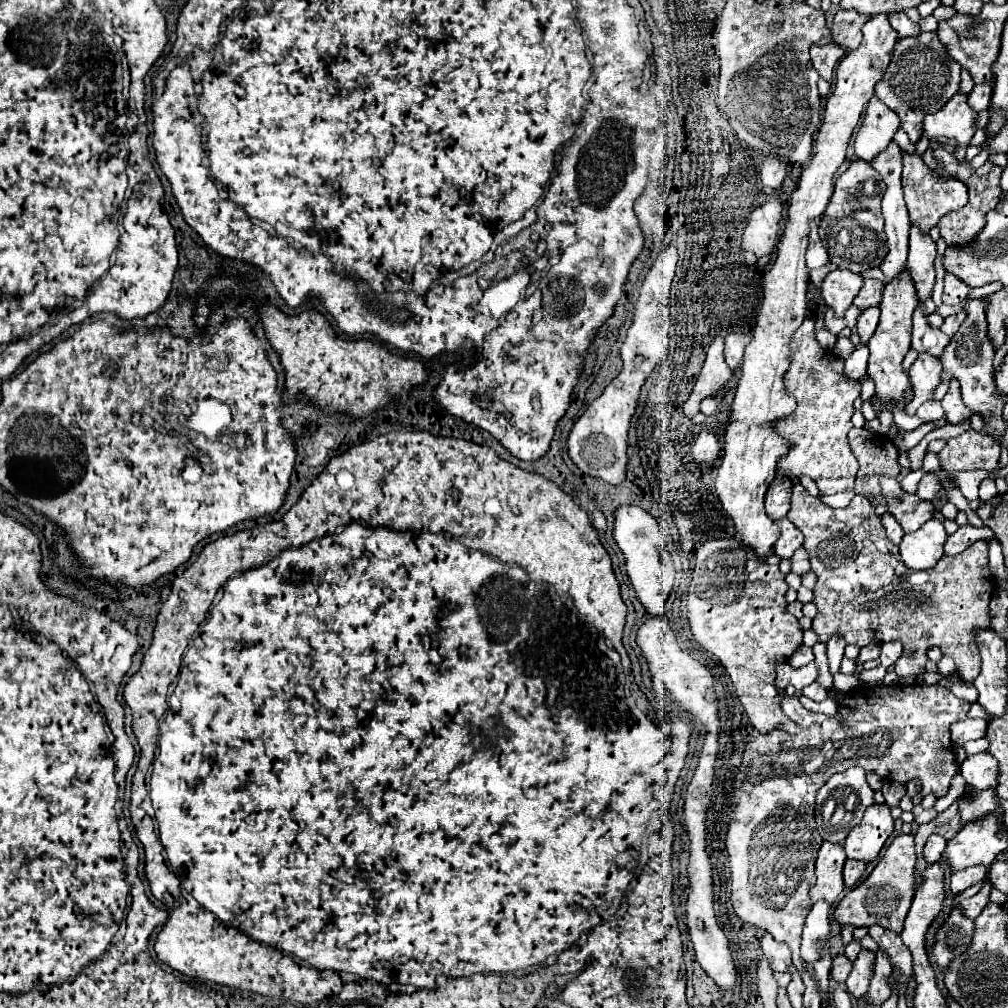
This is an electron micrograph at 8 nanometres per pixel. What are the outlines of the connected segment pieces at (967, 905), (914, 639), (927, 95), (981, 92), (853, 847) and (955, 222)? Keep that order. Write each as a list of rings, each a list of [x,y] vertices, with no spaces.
[[[989,879],[981,885],[981,889],[979,889],[979,893],[977,895],[973,895],[971,899],[965,899],[965,901],[961,901],[961,903],[957,903],[957,907],[963,907],[963,911],[967,911],[967,915],[971,917],[971,919],[975,919],[983,909],[985,909],[985,905],[989,903],[989,895],[991,895],[991,883],[989,883]]]
[[[795,483],[787,517],[805,535],[803,547],[809,553],[811,571],[817,575],[817,583],[813,587],[817,615],[811,629],[819,635],[821,643],[827,643],[833,635],[839,635],[857,647],[901,641],[903,653],[895,663],[895,673],[899,677],[925,673],[927,649],[939,647],[945,657],[951,657],[957,663],[957,671],[965,681],[971,683],[979,675],[981,659],[977,655],[977,647],[973,647],[973,631],[989,627],[989,599],[993,595],[993,575],[989,571],[985,541],[973,543],[959,555],[943,555],[933,569],[913,571],[905,567],[899,549],[885,535],[879,515],[861,495],[855,495],[845,509],[831,509],[823,505],[819,497],[811,497],[801,483]]]
[[[921,33],[917,37],[903,37],[895,43],[893,59],[883,75],[883,79],[875,85],[875,95],[893,111],[897,111],[901,119],[901,129],[909,135],[911,143],[917,143],[921,137],[921,123],[927,113],[943,107],[959,87],[959,63],[949,59],[945,47],[937,39],[937,33]]]
[[[985,83],[985,85],[975,85],[973,91],[967,95],[967,105],[975,111],[983,111],[989,107],[989,95],[993,91],[993,85],[991,83]]]
[[[873,803],[859,825],[855,825],[847,839],[845,839],[845,851],[847,857],[859,859],[859,861],[873,861],[881,847],[885,845],[887,837],[893,833],[893,817],[891,807],[887,803]]]
[[[941,149],[935,151],[935,157],[943,159],[945,171],[951,173],[955,179],[963,181],[963,183],[967,185],[967,189],[969,189],[969,201],[967,201],[967,205],[963,205],[963,207],[957,209],[957,211],[949,211],[947,215],[943,215],[937,227],[939,227],[941,237],[945,239],[945,243],[947,243],[949,247],[961,247],[961,243],[969,245],[969,243],[981,233],[981,229],[985,227],[985,215],[987,215],[987,211],[991,211],[991,209],[999,203],[999,199],[1001,199],[1001,195],[1003,195],[1003,191],[1001,191],[1001,187],[999,187],[1001,167],[997,167],[997,165],[993,165],[993,163],[987,161],[987,163],[981,165],[979,169],[973,169],[967,161],[959,163],[959,161],[955,161],[951,155],[947,155],[947,153],[941,151]]]

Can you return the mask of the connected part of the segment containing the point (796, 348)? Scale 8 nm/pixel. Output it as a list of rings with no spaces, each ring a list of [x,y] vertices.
[[[807,317],[791,337],[785,391],[795,397],[797,409],[777,423],[773,421],[771,427],[789,443],[789,453],[777,463],[777,477],[807,475],[817,483],[821,495],[833,495],[839,491],[853,491],[859,467],[847,443],[847,433],[853,427],[851,415],[855,411],[853,403],[859,397],[859,385],[843,379],[843,361],[815,341],[813,327],[815,321]]]

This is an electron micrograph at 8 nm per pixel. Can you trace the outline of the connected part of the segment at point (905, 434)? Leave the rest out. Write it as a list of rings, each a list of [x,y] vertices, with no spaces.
[[[943,417],[934,422],[929,421],[929,423],[923,423],[923,425],[919,425],[915,431],[899,431],[899,441],[895,441],[895,443],[897,443],[897,449],[899,449],[899,451],[909,451],[909,449],[915,447],[929,431],[947,424],[948,422],[945,417]]]

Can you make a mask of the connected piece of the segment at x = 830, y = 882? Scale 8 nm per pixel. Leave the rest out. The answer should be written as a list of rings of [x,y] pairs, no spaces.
[[[823,841],[821,849],[819,849],[819,857],[815,861],[815,877],[817,883],[815,887],[809,891],[809,897],[813,903],[817,901],[827,901],[829,905],[833,905],[839,895],[843,893],[845,885],[843,885],[843,863],[845,863],[845,851],[841,845]]]

